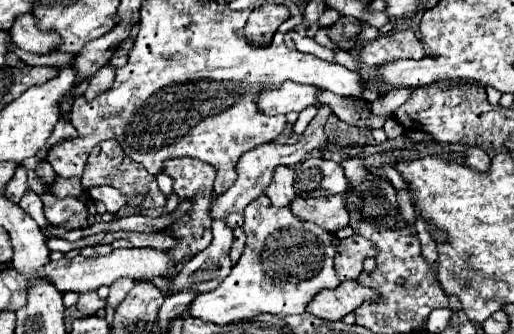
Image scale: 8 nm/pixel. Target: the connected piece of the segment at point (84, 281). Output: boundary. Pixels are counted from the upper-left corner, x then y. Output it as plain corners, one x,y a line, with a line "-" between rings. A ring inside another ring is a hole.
124,248
124,250
114,250
110,256
96,256
96,258
84,258
84,256
76,256
76,258
62,258
60,262
50,262
48,264
48,280
62,290
62,294
66,292
92,292
98,290
102,284
110,286
114,280
118,278
132,278
138,280
142,276
162,276
166,272
174,270
174,262
170,260
168,252
164,250
154,250
154,248

